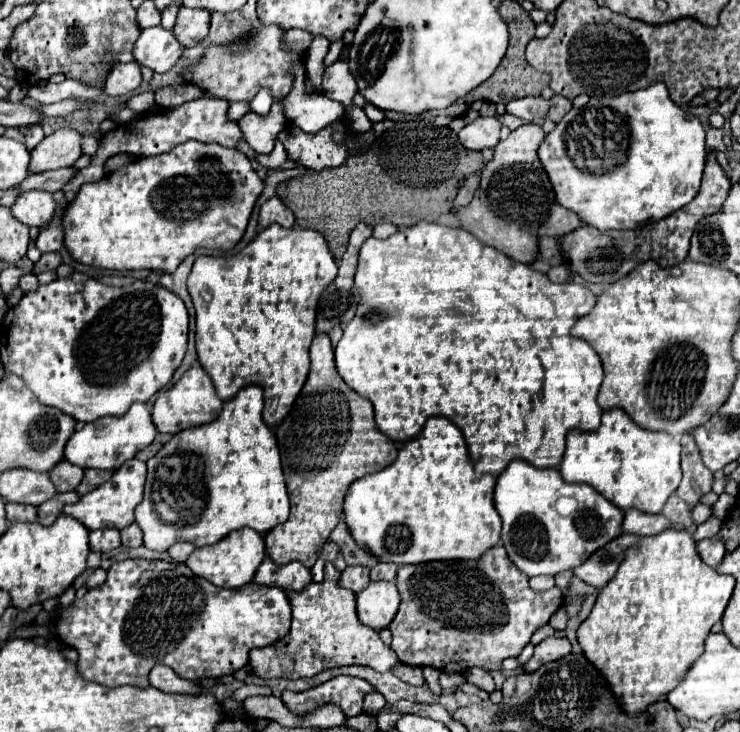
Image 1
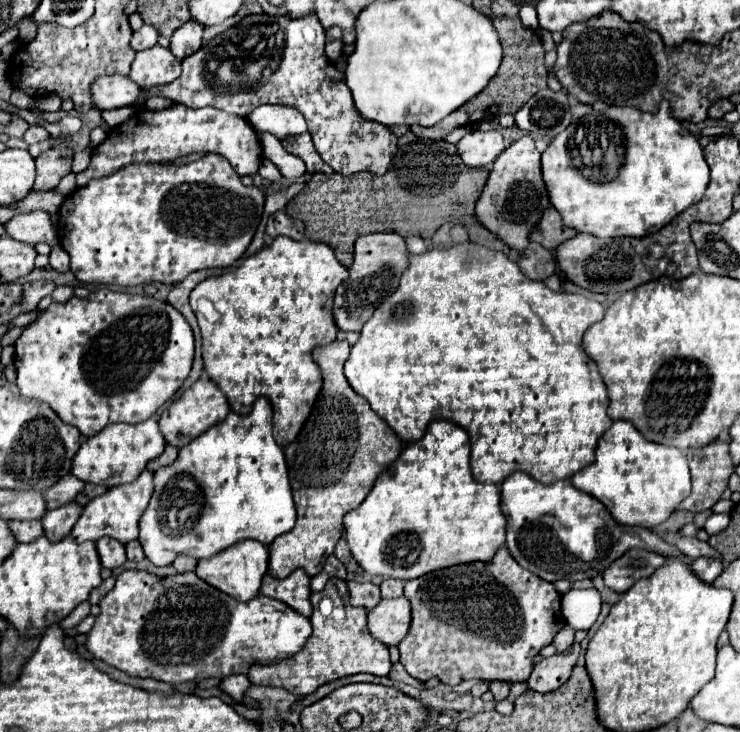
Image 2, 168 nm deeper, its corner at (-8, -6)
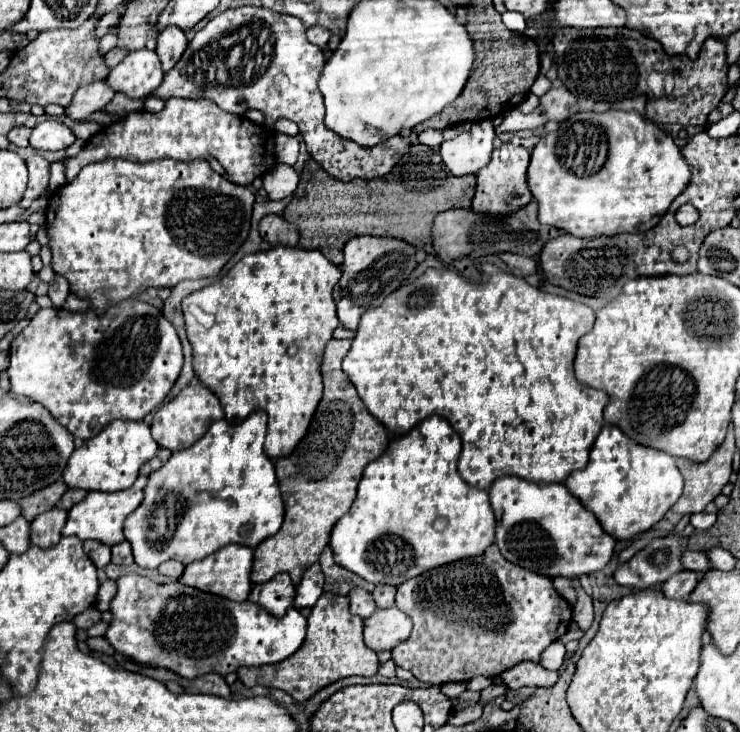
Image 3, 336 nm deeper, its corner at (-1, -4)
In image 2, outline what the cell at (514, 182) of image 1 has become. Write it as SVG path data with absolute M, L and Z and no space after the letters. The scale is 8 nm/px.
M522 136L510 148L506 148L492 164L484 192L476 202L476 218L502 242L520 252L522 248L528 246L528 234L538 224L542 212L548 206L550 200L542 180L540 152L536 150L534 140L530 136Z

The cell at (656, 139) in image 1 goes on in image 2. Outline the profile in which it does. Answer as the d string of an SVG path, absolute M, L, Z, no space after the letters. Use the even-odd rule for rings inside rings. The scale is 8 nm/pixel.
M664 100L656 114L640 112L638 108L610 106L604 112L592 112L574 120L542 152L542 178L552 206L560 212L566 226L598 238L640 238L662 228L690 204L698 202L710 182L710 168L698 140L670 114L670 106ZM584 176L616 176L616 180L592 184L592 180L584 180Z

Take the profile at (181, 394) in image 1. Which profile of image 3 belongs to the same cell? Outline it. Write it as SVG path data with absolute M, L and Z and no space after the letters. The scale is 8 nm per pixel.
M189 384L173 400L163 404L153 414L151 432L161 448L169 448L171 452L175 452L175 450L189 448L193 442L197 442L197 438L201 438L201 434L205 434L205 430L215 420L221 420L221 418L223 418L223 406L221 406L219 398L203 384Z

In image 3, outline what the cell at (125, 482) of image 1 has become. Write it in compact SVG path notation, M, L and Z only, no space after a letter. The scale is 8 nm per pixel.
M139 476L135 480L135 484L127 490L89 492L85 496L85 500L81 500L79 504L75 504L69 510L69 518L67 518L67 524L63 528L63 536L77 536L81 540L99 540L99 542L105 542L109 546L123 542L125 540L125 534L123 534L125 518L143 502L145 484L147 484L147 476Z

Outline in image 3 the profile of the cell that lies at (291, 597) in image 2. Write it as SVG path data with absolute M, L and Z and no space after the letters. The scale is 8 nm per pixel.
M287 572L277 574L269 582L253 584L249 600L257 602L259 606L265 606L271 614L285 616L289 608L293 608L295 600L295 586L291 582L291 576Z

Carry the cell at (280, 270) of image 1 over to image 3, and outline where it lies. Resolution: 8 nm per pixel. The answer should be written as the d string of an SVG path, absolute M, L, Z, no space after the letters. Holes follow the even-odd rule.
M281 244L281 246L275 246L275 248L265 250L265 252L247 254L219 282L209 284L209 286L189 294L185 300L182 300L186 334L191 346L193 346L193 370L195 370L197 378L201 380L201 384L205 384L209 390L213 390L213 394L217 394L217 398L221 400L221 406L225 410L225 418L229 422L241 422L253 410L265 410L267 412L269 426L267 426L264 450L269 458L281 458L281 456L289 454L293 450L293 446L297 446L297 442L305 436L305 430L309 428L309 422L311 422L313 410L317 408L317 402L321 400L321 394L323 394L323 382L321 382L321 370L319 370L321 356L323 356L325 344L333 336L333 330L339 326L337 312L335 312L335 302L333 302L333 296L331 296L333 286L339 282L339 278L341 278L341 270L333 262L329 262L319 250L303 250L303 248ZM291 344L297 346L297 354L293 354L293 356L289 354Z

